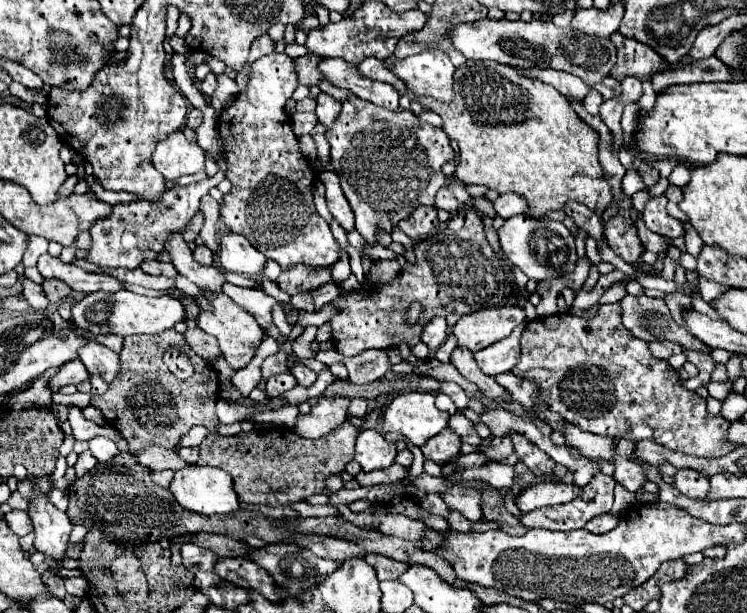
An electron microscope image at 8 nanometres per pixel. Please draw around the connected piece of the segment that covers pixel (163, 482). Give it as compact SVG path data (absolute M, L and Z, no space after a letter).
M151 470L151 478L155 484L163 486L163 488L169 488L171 480L173 480L173 472L169 470Z

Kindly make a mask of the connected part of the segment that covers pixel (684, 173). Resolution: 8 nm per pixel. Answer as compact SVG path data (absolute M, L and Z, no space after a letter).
M677 164L677 168L669 174L669 182L683 188L689 182L689 168L685 164Z

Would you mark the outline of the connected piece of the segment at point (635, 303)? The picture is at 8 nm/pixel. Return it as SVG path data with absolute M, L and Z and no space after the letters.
M627 294L621 300L621 310L623 310L625 328L633 336L645 342L669 340L669 342L681 344L687 350L711 354L711 348L707 344L701 344L701 340L691 336L683 326L679 326L671 318L671 312L667 310L665 300L661 298L649 298L649 296L637 298Z

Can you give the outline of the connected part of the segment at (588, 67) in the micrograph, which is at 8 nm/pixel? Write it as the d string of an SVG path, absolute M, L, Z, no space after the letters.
M477 20L473 24L455 24L447 28L453 48L469 60L495 60L507 66L537 66L545 62L553 70L579 76L585 84L599 84L615 66L615 46L609 38L589 36L575 28L555 28L553 22L511 22L511 20Z

